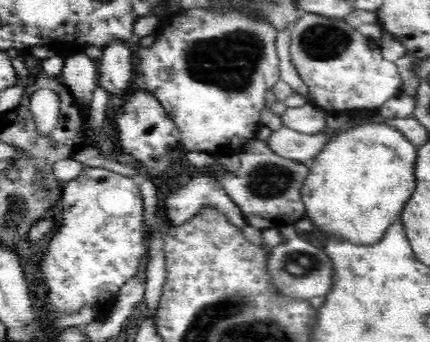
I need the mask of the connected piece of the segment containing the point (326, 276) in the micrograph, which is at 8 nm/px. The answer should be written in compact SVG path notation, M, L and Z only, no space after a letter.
M295 224L280 227L282 243L273 247L269 253L269 266L274 285L279 293L291 299L310 300L314 297L325 297L333 287L333 264L328 254L302 239L296 232Z

